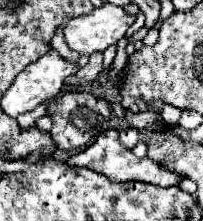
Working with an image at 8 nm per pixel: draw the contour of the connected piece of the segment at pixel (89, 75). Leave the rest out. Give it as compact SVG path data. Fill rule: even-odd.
M92 54L92 56L90 56L90 62L88 62L84 68L80 68L76 74L72 74L70 78L66 78L64 84L66 84L68 88L76 88L76 86L94 82L100 72L102 72L102 54Z

